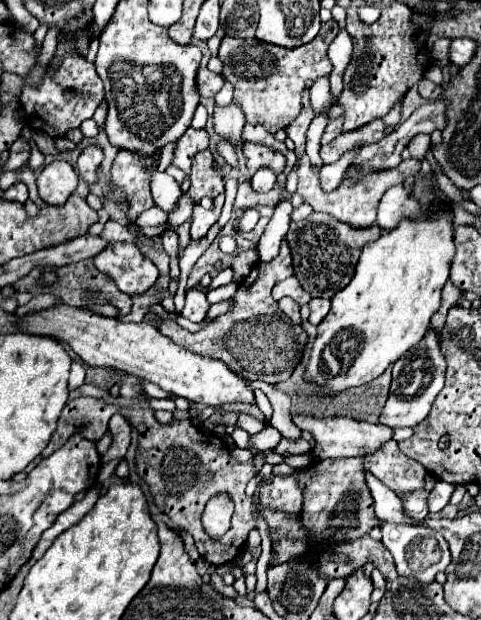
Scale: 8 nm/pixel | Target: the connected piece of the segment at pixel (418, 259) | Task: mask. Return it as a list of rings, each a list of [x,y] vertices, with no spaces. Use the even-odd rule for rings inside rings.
[[[432,172],[416,176],[412,194],[424,208],[428,208],[428,216],[422,220],[404,218],[388,234],[366,244],[354,278],[332,298],[328,316],[318,324],[318,336],[304,376],[320,386],[328,386],[332,392],[362,386],[380,376],[426,336],[430,318],[440,308],[440,292],[448,282],[452,258],[456,254],[452,240],[454,212],[446,204]],[[346,328],[362,336],[358,350],[348,354],[348,346],[342,344],[342,336],[336,336]]]

